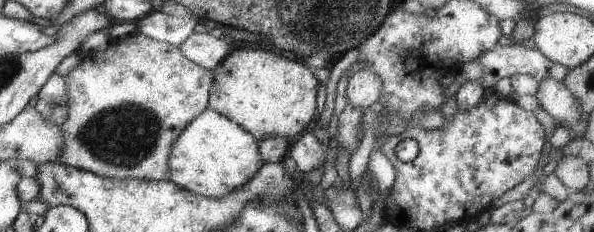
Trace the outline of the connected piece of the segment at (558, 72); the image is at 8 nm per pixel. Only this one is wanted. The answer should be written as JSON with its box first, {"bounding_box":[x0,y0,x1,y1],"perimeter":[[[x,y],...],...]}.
{"bounding_box":[475,44,568,89],"perimeter":[[[521,44],[496,45],[490,52],[475,58],[484,70],[481,84],[492,89],[495,82],[511,74],[530,74],[537,81],[552,78],[558,82],[566,76],[568,69],[549,61],[538,49],[529,50]]]}

